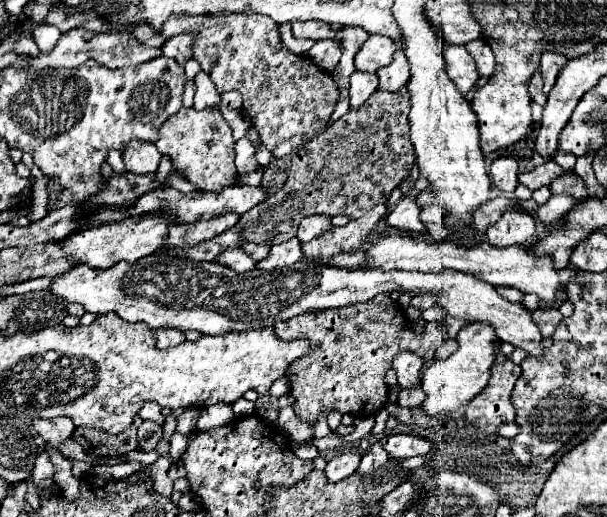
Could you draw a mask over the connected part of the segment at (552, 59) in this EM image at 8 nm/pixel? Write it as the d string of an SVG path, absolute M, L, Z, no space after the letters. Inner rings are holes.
M544 51L542 53L542 61L540 61L540 69L542 69L542 77L544 77L544 93L548 95L550 89L554 87L554 81L560 73L560 69L566 65L566 57L560 53L552 53L552 51Z

